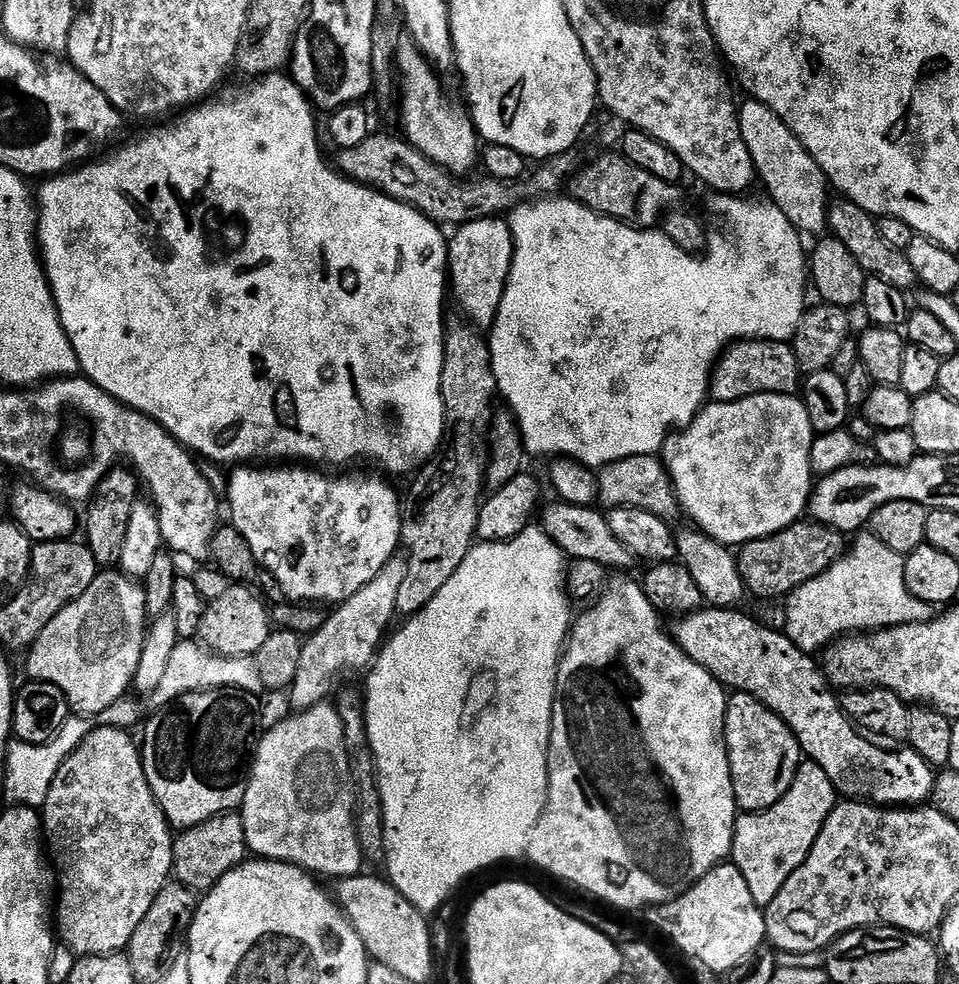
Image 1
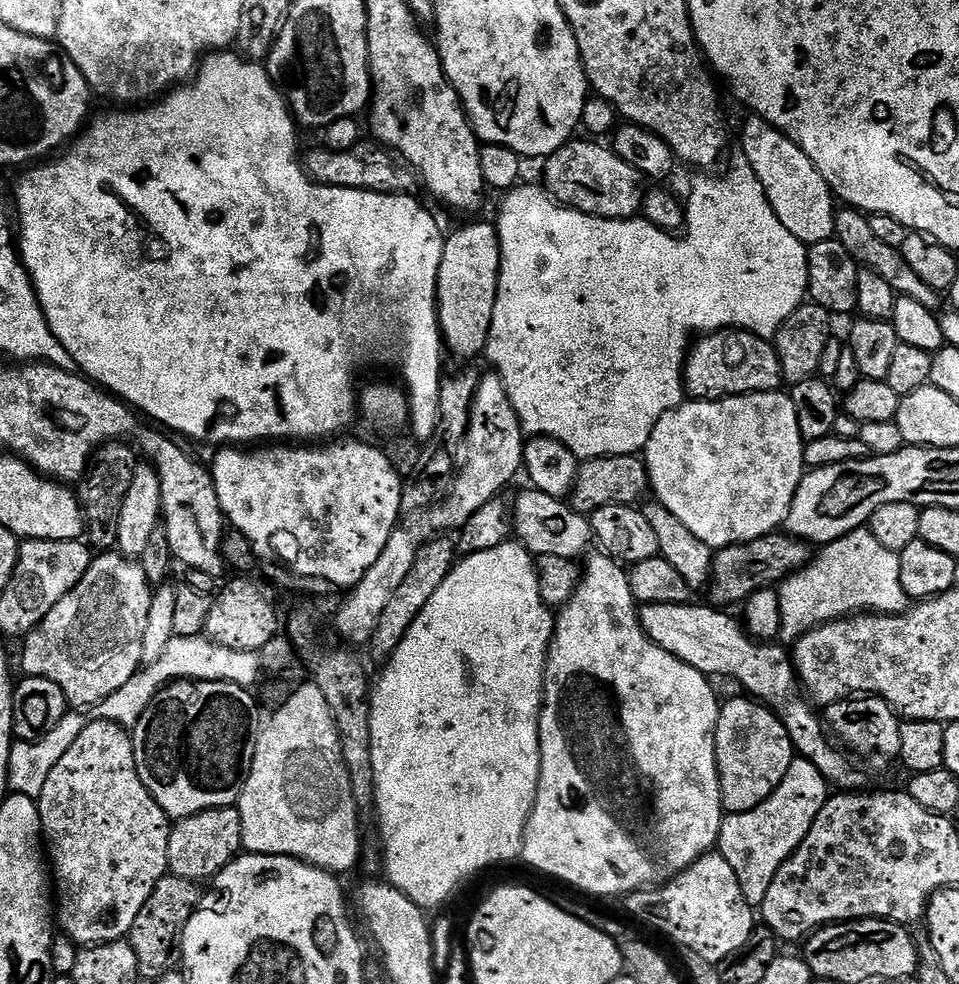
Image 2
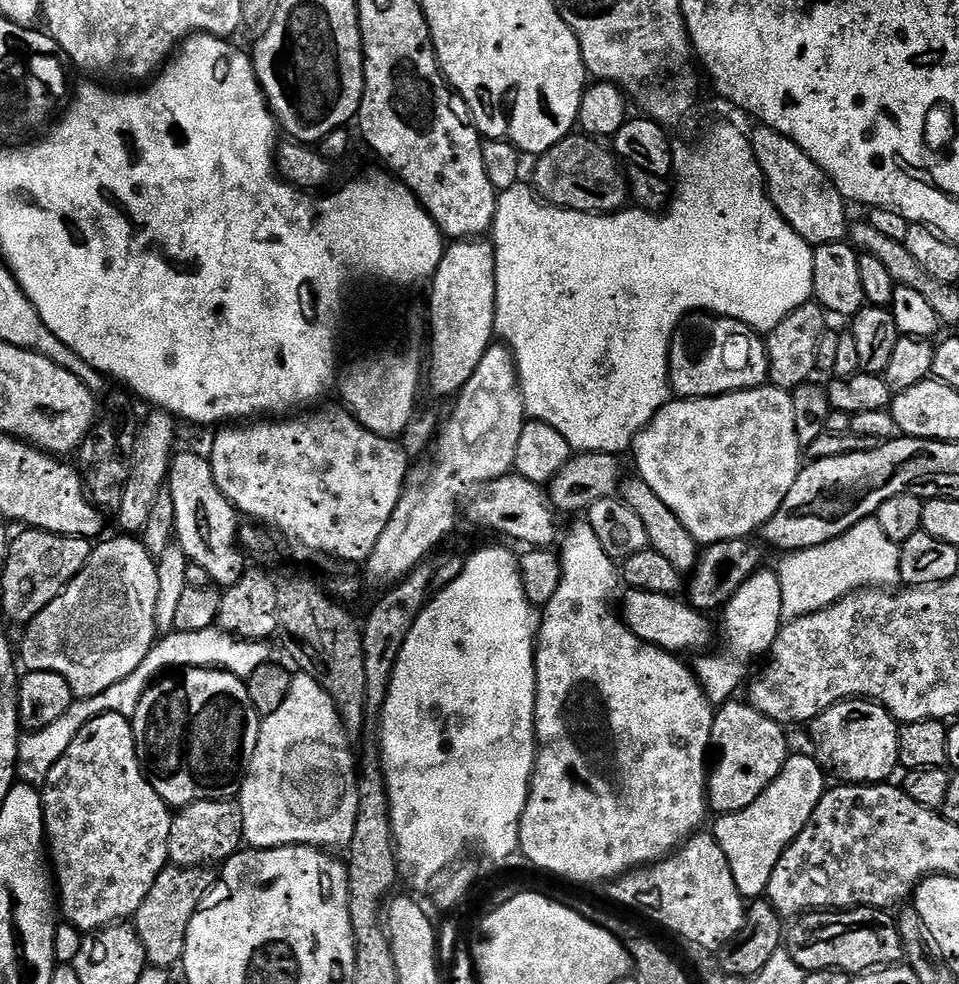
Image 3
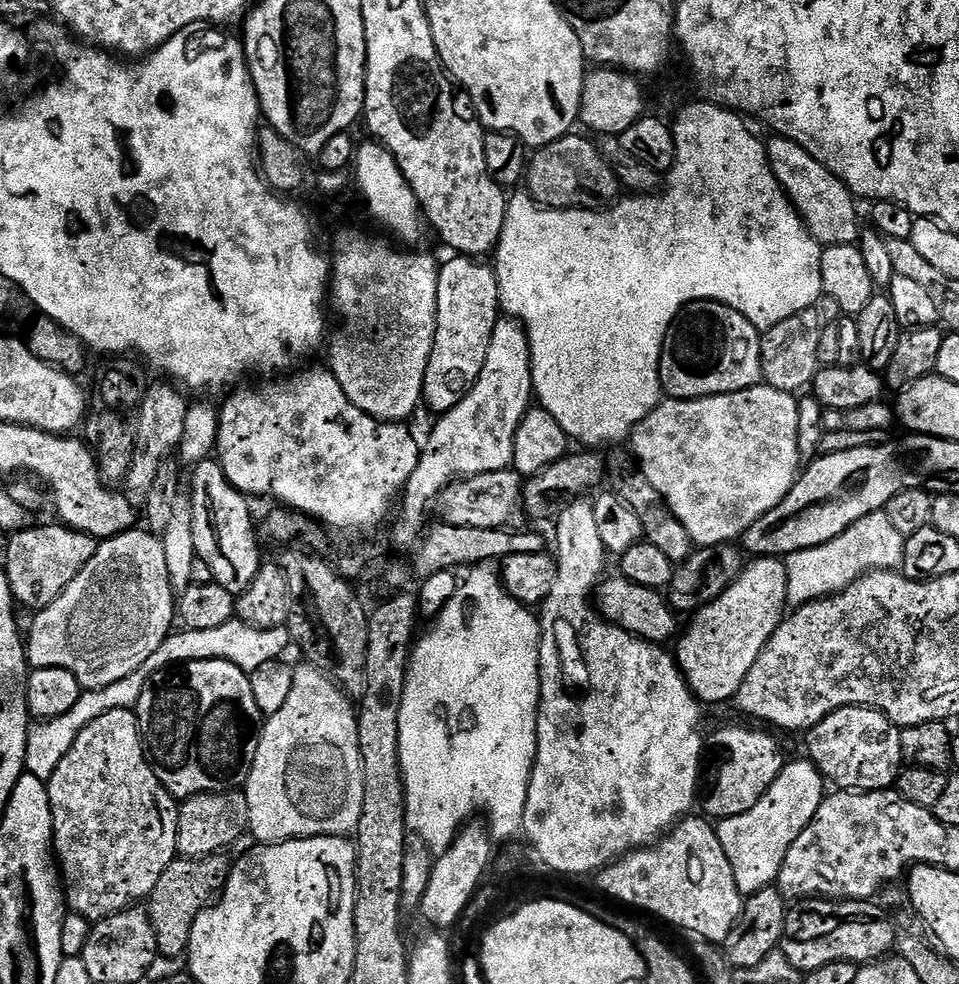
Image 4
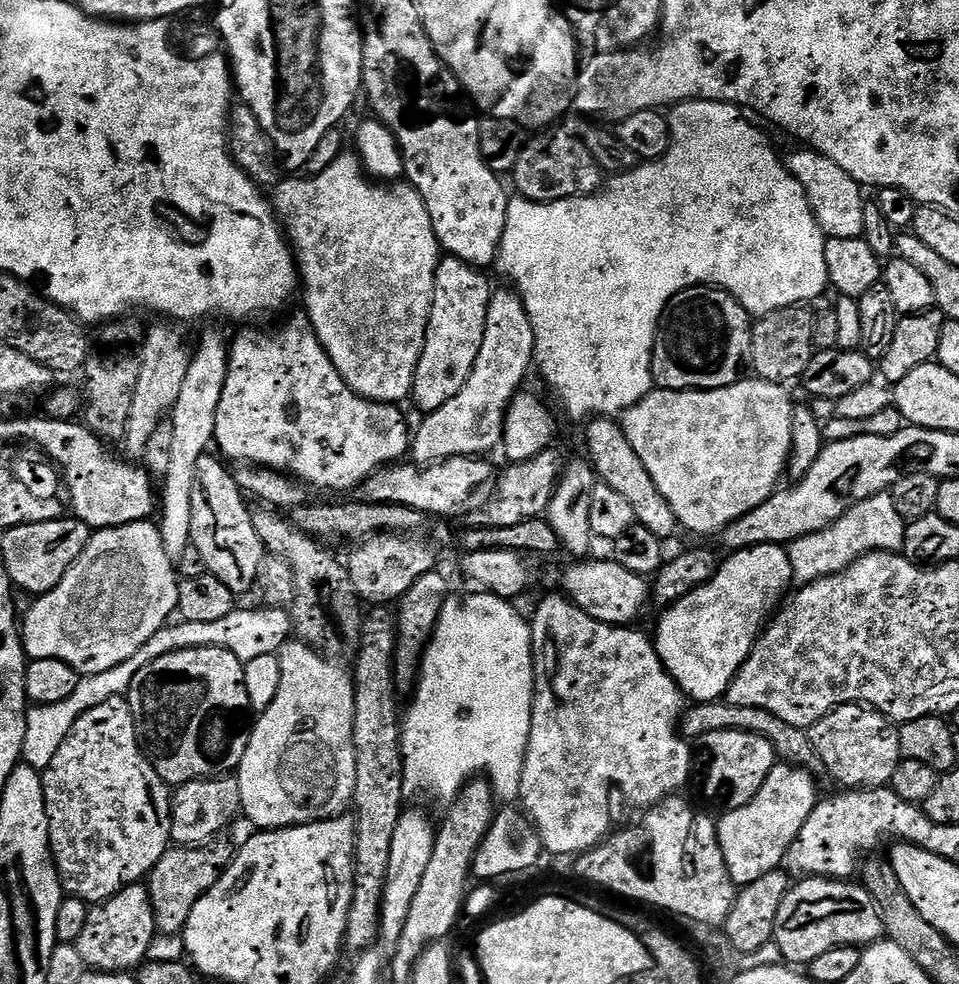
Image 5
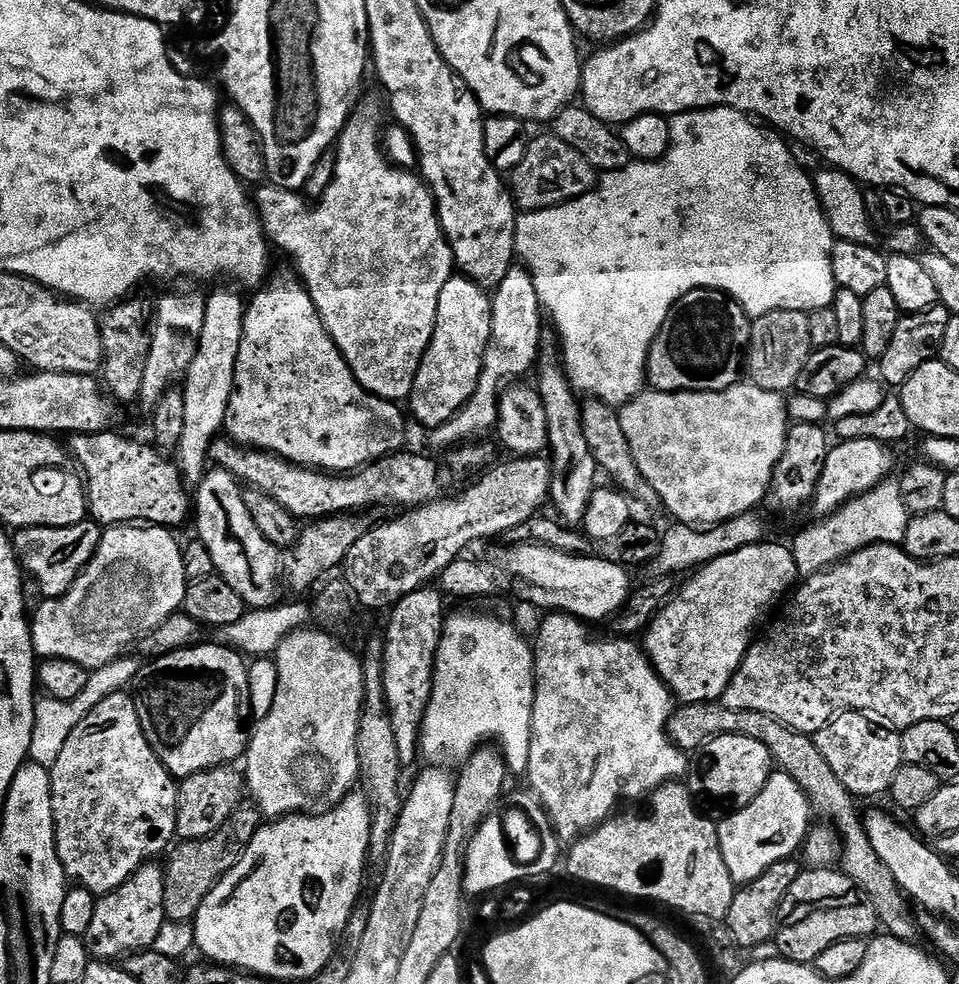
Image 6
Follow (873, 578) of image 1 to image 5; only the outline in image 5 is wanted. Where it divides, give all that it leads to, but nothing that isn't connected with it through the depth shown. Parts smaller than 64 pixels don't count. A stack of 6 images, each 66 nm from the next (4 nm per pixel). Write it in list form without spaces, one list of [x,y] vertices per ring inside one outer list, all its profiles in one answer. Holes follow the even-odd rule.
[[[881,494],[858,502],[828,528],[787,545],[792,579],[800,586],[813,584],[816,580],[824,580],[828,576],[845,572],[856,560],[872,552],[899,553],[904,547],[905,527],[906,522],[898,514],[892,495]]]

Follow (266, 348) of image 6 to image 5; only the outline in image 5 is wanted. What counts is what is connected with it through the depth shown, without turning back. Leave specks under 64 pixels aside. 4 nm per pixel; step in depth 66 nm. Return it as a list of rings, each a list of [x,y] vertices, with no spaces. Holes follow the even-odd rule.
[[[300,315],[294,317],[293,320],[286,321],[277,332],[244,332],[236,341],[234,339],[231,341],[225,389],[222,390],[221,402],[218,404],[214,444],[217,449],[220,447],[219,455],[225,461],[233,460],[233,465],[270,468],[277,472],[283,472],[289,477],[303,482],[309,489],[321,488],[324,492],[348,492],[351,488],[359,489],[364,481],[369,480],[380,469],[403,461],[409,455],[410,428],[408,432],[408,424],[404,421],[400,410],[395,404],[375,404],[372,400],[364,400],[354,390],[350,390],[350,386],[342,378],[342,374],[338,374],[334,362],[330,362],[330,358],[326,354],[322,342],[316,336],[315,330],[312,329],[312,325],[303,315]]]

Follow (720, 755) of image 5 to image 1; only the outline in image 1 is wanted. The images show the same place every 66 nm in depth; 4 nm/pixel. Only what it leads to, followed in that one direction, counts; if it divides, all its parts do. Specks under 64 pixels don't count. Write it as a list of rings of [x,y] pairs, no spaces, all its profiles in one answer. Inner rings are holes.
[[[737,692],[727,697],[722,727],[722,748],[726,753],[732,799],[737,809],[744,814],[761,812],[774,806],[774,802],[780,800],[785,790],[792,784],[792,777],[801,763],[799,760],[802,760],[796,737],[789,732],[788,727],[768,707],[759,704],[745,692]]]

